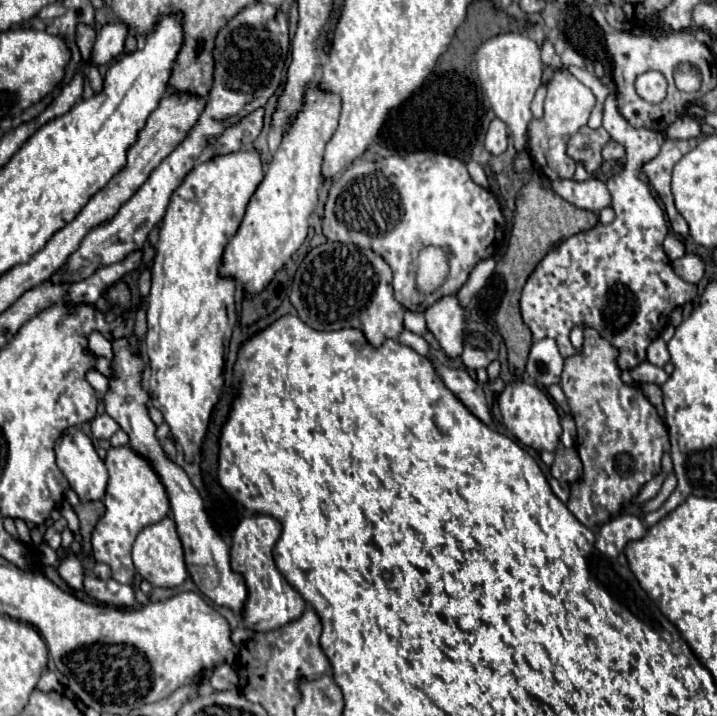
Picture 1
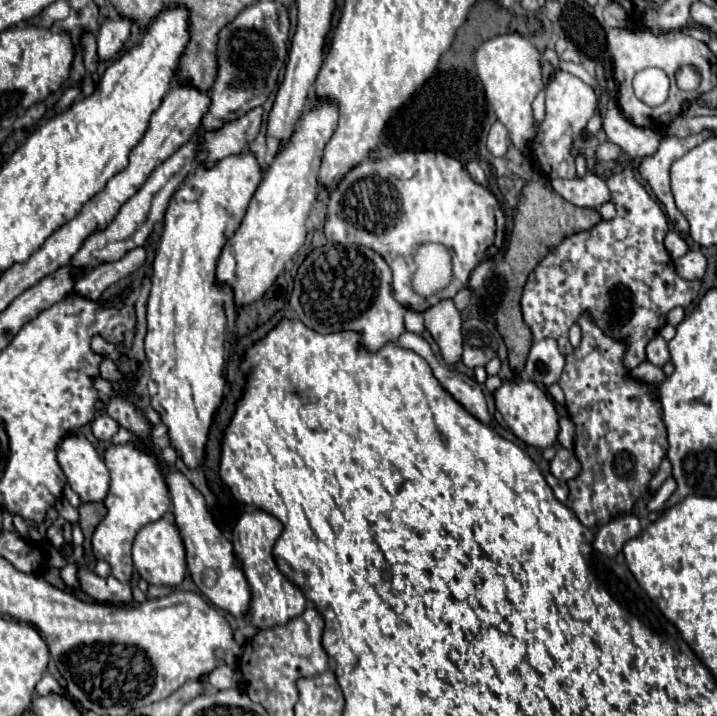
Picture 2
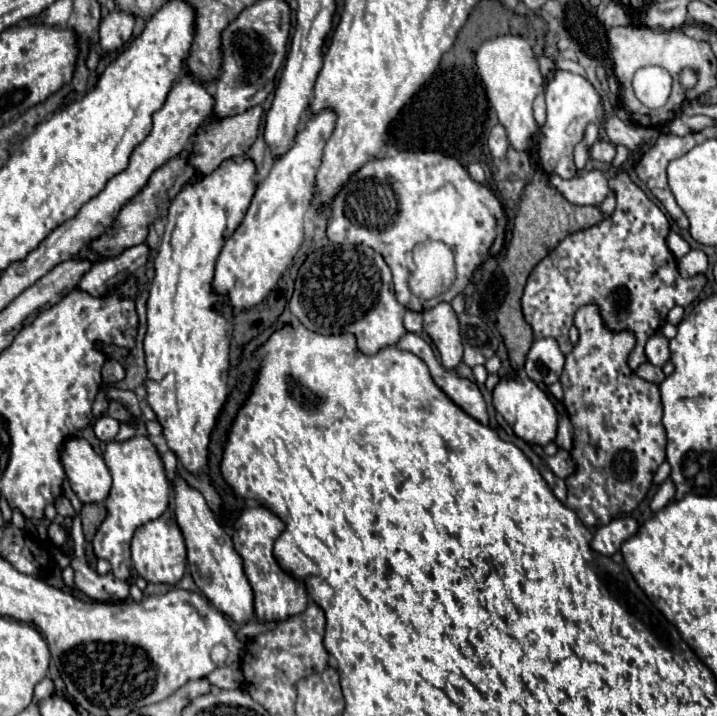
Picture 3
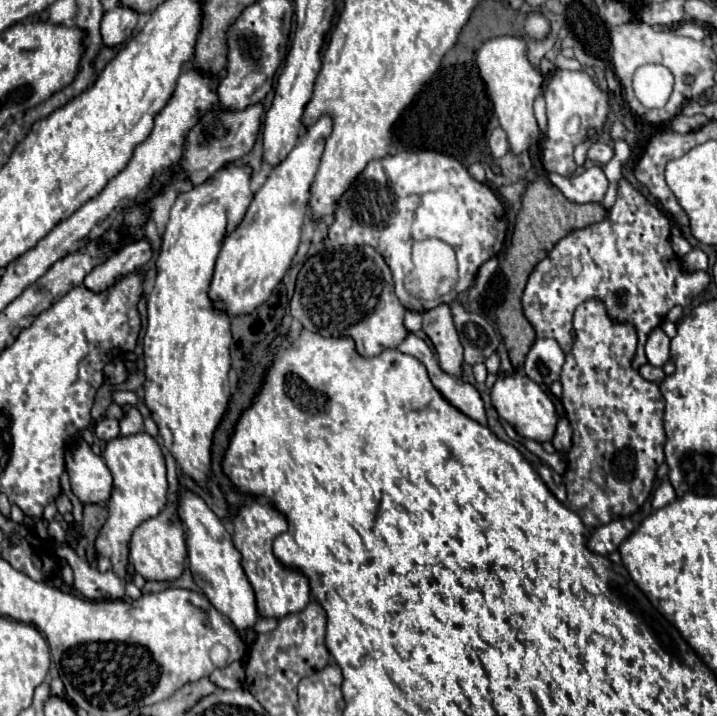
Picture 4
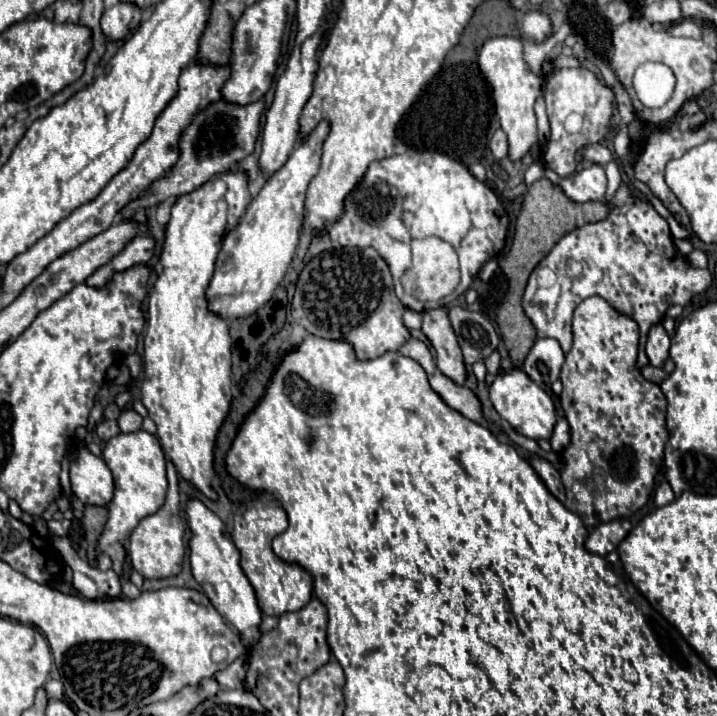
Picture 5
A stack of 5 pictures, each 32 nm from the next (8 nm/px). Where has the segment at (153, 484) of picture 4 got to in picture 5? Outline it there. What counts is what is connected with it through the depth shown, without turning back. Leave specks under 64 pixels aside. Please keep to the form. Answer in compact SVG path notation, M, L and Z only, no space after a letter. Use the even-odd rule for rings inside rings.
M136 430L136 432L128 432L128 434L122 432L122 434L114 436L112 440L106 442L102 456L114 474L114 498L110 502L110 518L106 522L106 528L104 528L98 544L100 544L100 550L112 558L116 574L122 574L122 564L124 564L124 556L126 556L122 540L128 538L132 528L136 528L136 524L144 516L156 512L164 502L164 496L168 490L166 458L164 458L162 446L158 442L158 436L154 436L146 430Z

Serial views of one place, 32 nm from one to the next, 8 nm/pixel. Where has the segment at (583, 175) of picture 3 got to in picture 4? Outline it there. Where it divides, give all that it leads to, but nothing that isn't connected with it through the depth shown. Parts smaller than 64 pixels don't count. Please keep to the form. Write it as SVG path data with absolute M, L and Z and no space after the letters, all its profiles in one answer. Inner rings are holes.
M588 166L578 174L572 174L568 178L562 178L556 173L546 172L546 176L554 186L558 186L562 190L562 194L578 204L586 204L586 202L602 202L606 188L608 188L608 180L604 176L604 170L600 166Z

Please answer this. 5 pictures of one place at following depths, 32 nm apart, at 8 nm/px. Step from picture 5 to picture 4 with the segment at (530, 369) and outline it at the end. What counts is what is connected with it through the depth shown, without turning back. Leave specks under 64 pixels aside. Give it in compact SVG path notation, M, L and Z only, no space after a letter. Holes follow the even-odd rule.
M540 338L534 342L534 346L526 356L524 372L538 386L548 388L552 382L560 378L562 364L564 364L564 352L560 344L556 344L556 340L552 338Z

